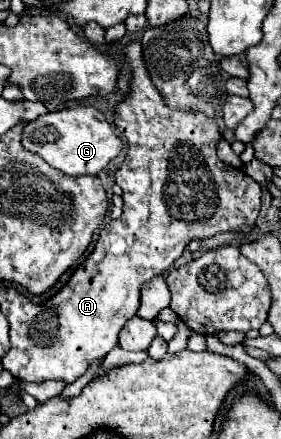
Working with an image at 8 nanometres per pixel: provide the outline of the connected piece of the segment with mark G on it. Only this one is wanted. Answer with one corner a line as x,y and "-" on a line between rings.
74,106
58,112
48,112
28,122
22,132
24,150
42,156
52,168
68,176
96,176
122,150
122,140
112,126
92,106

